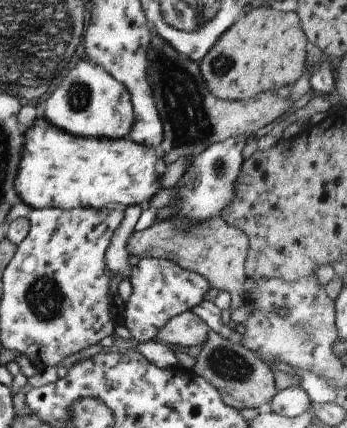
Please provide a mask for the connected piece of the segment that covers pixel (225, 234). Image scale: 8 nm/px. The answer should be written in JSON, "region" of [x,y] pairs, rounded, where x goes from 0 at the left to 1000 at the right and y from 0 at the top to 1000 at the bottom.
{"region":[[[487,507],[415,537],[386,540],[363,568],[363,582],[372,598],[493,605],[516,624],[585,643],[605,671],[654,680],[666,689],[666,727],[709,710],[715,671],[700,666],[700,657],[712,645],[706,607],[718,586],[718,554],[703,540],[654,526],[643,509],[620,507],[602,516],[533,526],[522,512]]]}

